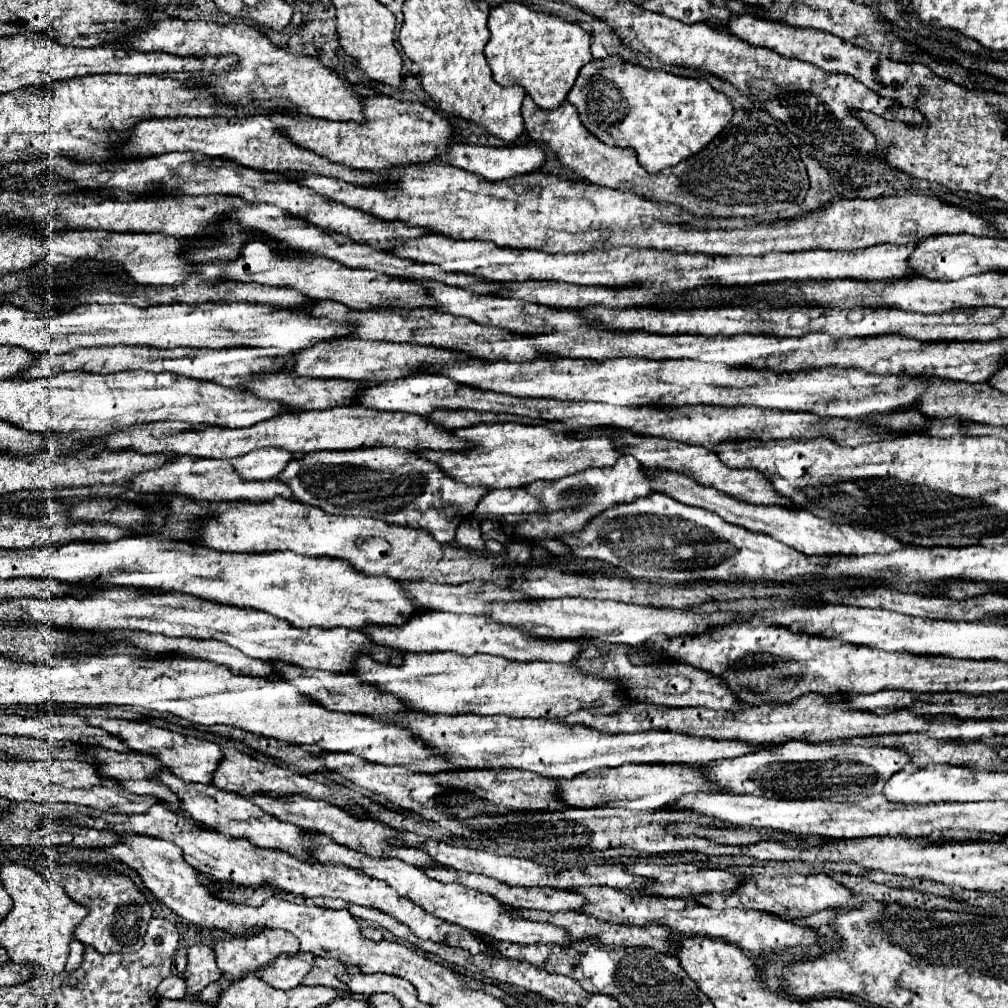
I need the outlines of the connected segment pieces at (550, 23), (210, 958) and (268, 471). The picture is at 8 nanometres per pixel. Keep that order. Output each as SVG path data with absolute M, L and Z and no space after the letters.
M519 2L493 6L489 32L491 40L485 46L485 58L493 70L493 80L501 86L523 86L533 102L545 110L553 110L567 98L579 70L593 60L589 50L591 36L579 24L553 14L533 12Z
M197 944L187 948L187 968L183 972L183 978L187 984L189 996L199 994L207 984L217 982L221 978L211 946Z
M263 448L237 458L237 474L245 480L275 480L285 466L301 458L303 454L291 454L283 448Z

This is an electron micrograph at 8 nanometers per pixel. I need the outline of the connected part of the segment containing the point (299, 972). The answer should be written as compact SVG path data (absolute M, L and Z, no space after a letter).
M281 954L279 958L273 958L265 968L259 968L255 976L259 976L263 982L277 990L289 990L299 986L303 976L313 966L313 954Z

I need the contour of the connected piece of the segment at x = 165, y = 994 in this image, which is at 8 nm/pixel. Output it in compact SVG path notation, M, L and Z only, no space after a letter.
M173 974L169 978L165 978L159 986L157 986L157 994L164 999L181 1000L185 998L185 986L183 986L183 978Z

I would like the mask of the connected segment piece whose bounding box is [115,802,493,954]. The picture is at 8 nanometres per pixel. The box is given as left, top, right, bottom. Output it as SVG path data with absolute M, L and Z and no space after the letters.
M157 802L153 804L147 812L143 814L127 814L129 820L125 824L115 826L117 832L121 830L131 830L137 834L153 836L153 838L163 838L173 842L183 850L183 858L189 866L193 866L197 872L213 876L221 882L237 882L245 886L273 886L291 894L303 894L307 898L343 898L347 902L359 904L359 906L369 906L377 908L381 912L387 912L395 920L407 924L411 932L423 940L435 940L435 942L447 942L451 946L459 946L465 950L471 950L471 954L477 954L479 950L483 952L493 952L489 946L483 946L483 940L473 936L469 930L455 926L451 922L445 922L441 918L435 918L427 914L425 910L419 910L413 902L407 902L403 898L397 898L395 890L391 890L385 882L367 878L365 874L359 874L357 870L351 870L343 864L319 864L319 862L303 862L291 854L285 854L283 850L267 850L267 848L257 848L253 846L245 836L239 838L227 838L219 834L217 830L211 830L195 820L189 820L165 804Z

